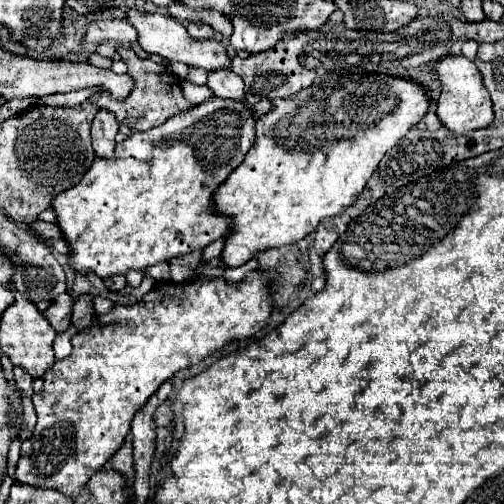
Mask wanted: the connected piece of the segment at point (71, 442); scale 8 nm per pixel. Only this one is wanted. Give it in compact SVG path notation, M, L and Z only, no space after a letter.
M250 271L240 283L228 283L224 277L196 277L194 281L182 283L158 283L150 293L160 293L160 299L154 303L140 299L132 305L114 303L110 313L96 315L88 329L72 337L72 353L60 359L54 369L46 373L44 393L34 393L32 397L38 423L32 437L22 443L16 481L58 489L66 495L80 493L82 485L86 485L86 481L122 447L136 411L146 405L166 379L180 369L196 365L228 341L252 337L268 323L274 311L268 271Z

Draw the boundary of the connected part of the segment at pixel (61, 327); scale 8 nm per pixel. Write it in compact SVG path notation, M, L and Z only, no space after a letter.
M62 293L56 297L56 301L44 311L44 317L50 321L50 325L56 331L66 331L70 325L70 317L72 317L72 309L74 309L74 299L70 293Z

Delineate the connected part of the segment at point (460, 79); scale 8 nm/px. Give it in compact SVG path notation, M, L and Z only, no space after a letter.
M446 55L444 59L438 61L436 71L444 87L436 101L436 113L440 121L452 133L458 133L458 135L466 135L470 131L484 129L486 125L490 125L490 121L494 119L492 101L490 101L490 93L486 93L486 87L482 85L478 67L472 61L468 61L464 55Z

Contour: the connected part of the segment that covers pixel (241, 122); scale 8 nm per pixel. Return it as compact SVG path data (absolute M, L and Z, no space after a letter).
M212 97L184 113L170 117L164 125L132 133L124 143L116 143L112 159L96 159L82 181L54 197L58 225L72 247L70 265L78 273L94 271L98 277L128 273L128 269L144 271L160 261L202 249L212 241L226 237L232 229L228 215L214 211L214 193L220 183L244 161L254 145L256 115L246 101Z

